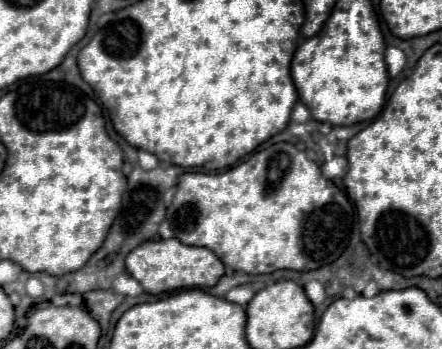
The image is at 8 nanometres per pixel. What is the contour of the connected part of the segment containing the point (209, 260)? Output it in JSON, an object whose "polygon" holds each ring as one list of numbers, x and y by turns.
{"polygon":[[177,239,167,241,145,241,137,249,133,249,125,259,127,271,143,285,143,289,151,295,159,295,175,289,209,289,215,287,223,277,225,267,207,247,191,247]]}

